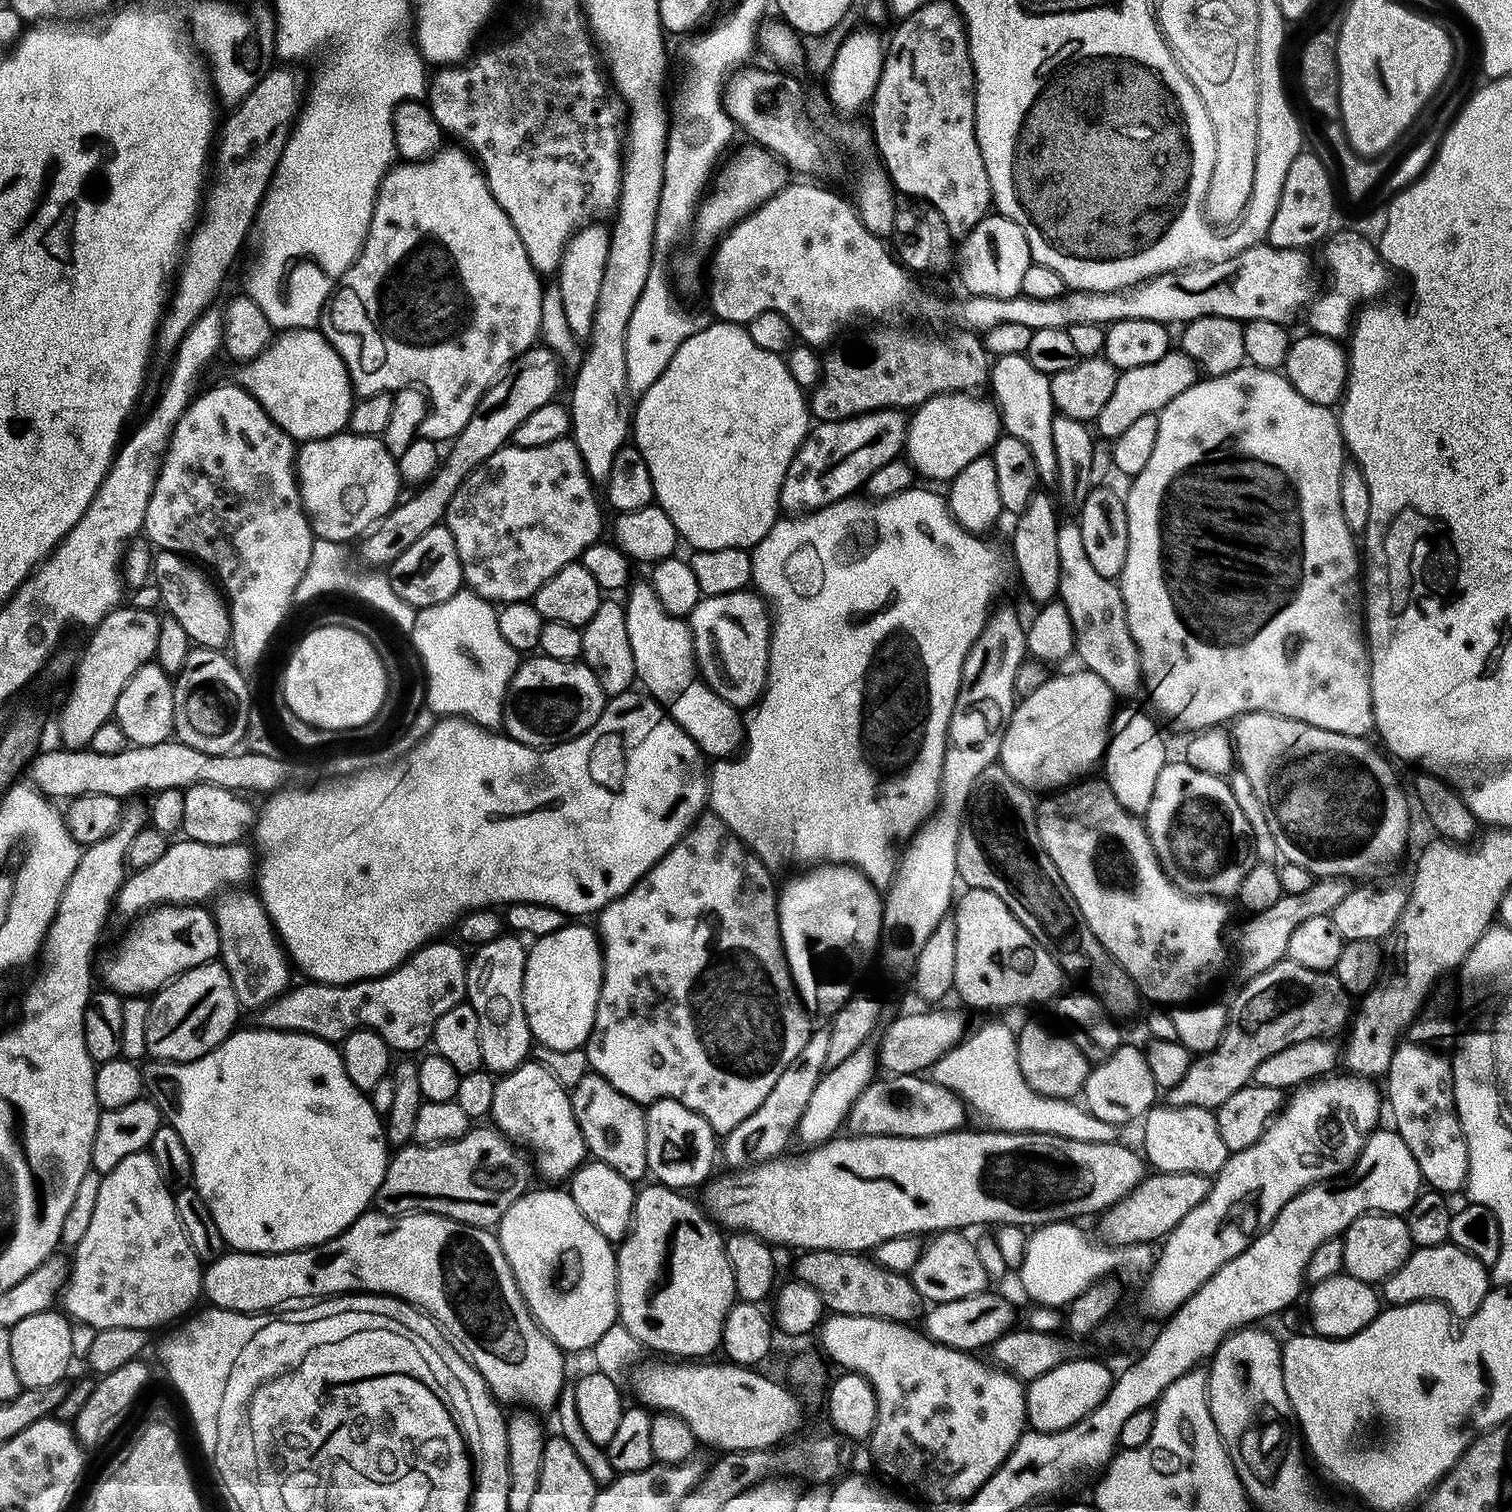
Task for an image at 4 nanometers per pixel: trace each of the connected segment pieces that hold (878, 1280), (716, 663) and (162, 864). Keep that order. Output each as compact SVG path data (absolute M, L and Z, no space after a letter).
M804 1250L797 1256L800 1257L796 1260L795 1279L806 1286L814 1286L829 1313L916 1322L925 1311L925 1301L905 1273L886 1270L867 1255L834 1250Z
M755 590L705 596L694 606L690 617L690 627L692 641L696 647L698 672L704 683L709 684L723 700L730 702L738 710L751 709L764 695L764 685L768 682L772 620L769 605L764 597Z
M180 838L177 844L176 841L169 843L166 854L162 854L162 858L158 858L158 862L150 862L150 866L133 871L122 885L123 895L128 895L130 899L137 900L140 904L149 900L149 905L152 906L159 905L161 902L199 905L201 902L211 901L213 897L223 893L229 886L240 886L240 883L247 878L248 848L246 845L247 843L244 842L207 844L206 842Z

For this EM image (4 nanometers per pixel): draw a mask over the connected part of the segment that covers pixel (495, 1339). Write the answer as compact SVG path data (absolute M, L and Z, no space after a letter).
M369 1210L334 1239L327 1240L325 1244L316 1244L313 1248L299 1248L297 1252L228 1250L203 1269L202 1292L206 1300L208 1296L209 1305L231 1312L247 1313L271 1313L293 1302L315 1302L321 1298L345 1294L398 1296L427 1312L463 1349L470 1363L482 1374L489 1392L497 1401L505 1405L527 1406L529 1409L555 1409L566 1388L565 1353L536 1323L528 1309L524 1295L516 1284L510 1262L506 1262L506 1254L497 1233L438 1214L413 1212L397 1215L393 1219L389 1213Z

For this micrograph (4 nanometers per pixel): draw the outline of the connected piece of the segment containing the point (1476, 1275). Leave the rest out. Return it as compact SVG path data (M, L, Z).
M1451 1242L1429 1248L1416 1248L1408 1255L1408 1261L1393 1276L1383 1281L1382 1296L1392 1306L1419 1304L1422 1300L1439 1302L1451 1309L1457 1317L1467 1318L1479 1310L1484 1297L1490 1291L1488 1272L1489 1269L1478 1262L1478 1258L1466 1254Z

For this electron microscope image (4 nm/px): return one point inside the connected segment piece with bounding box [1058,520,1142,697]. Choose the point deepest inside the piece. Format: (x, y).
(1097, 610)

